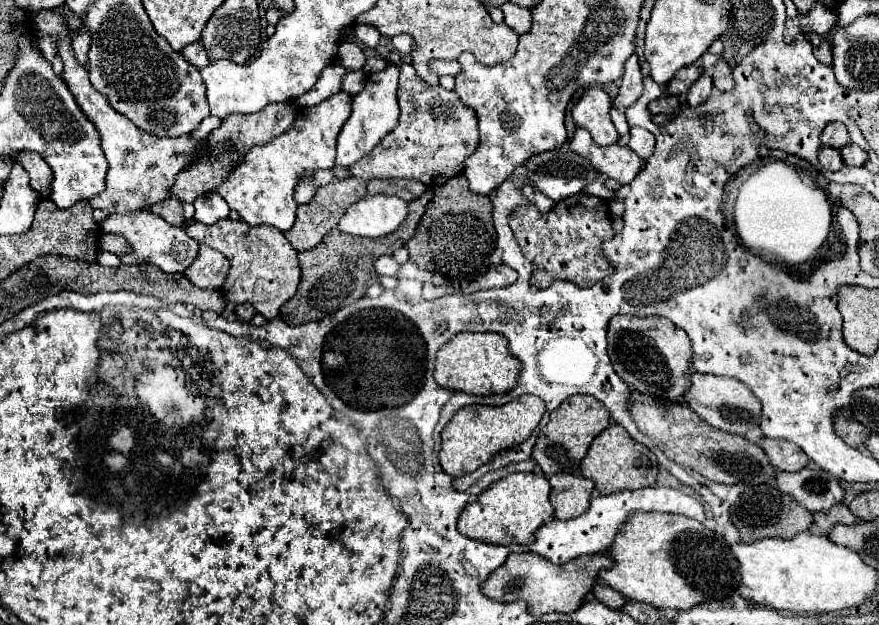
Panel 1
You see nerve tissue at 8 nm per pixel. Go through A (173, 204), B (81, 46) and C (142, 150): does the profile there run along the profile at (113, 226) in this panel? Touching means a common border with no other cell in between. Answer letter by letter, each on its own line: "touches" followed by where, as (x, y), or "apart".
A: touches (164, 219)
B: apart
C: touches (128, 214)

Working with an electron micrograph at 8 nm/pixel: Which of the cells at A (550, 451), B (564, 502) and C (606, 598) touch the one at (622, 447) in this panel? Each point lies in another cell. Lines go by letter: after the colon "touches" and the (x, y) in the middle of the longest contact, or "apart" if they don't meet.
A: touches (589, 446)
B: touches (589, 479)
C: apart

